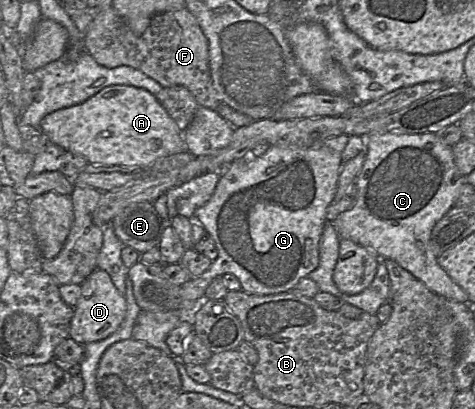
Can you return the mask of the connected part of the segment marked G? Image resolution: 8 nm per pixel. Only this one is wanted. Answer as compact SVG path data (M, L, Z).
M340 135L324 140L311 148L290 148L270 145L259 157L248 156L235 160L221 172L210 199L197 208L193 220L200 223L214 240L218 256L200 276L192 277L180 286L180 303L176 310L167 312L141 311L132 339L146 342L174 358L166 338L185 320L192 320L199 304L205 299L206 288L216 277L230 273L235 275L244 292L254 295L270 295L290 291L300 279L314 271L319 264L319 242L326 219L326 210L332 203L342 167L342 153L350 136Z

